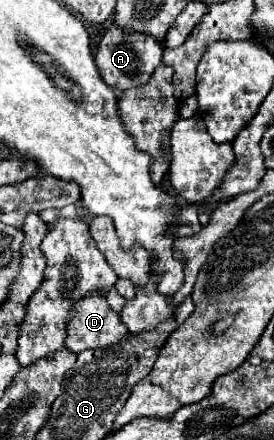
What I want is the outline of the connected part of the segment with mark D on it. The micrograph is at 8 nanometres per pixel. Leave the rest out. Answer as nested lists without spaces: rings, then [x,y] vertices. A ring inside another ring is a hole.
[[[89,292],[75,306],[67,322],[65,344],[79,354],[87,348],[107,348],[125,338],[129,330],[101,292]]]

